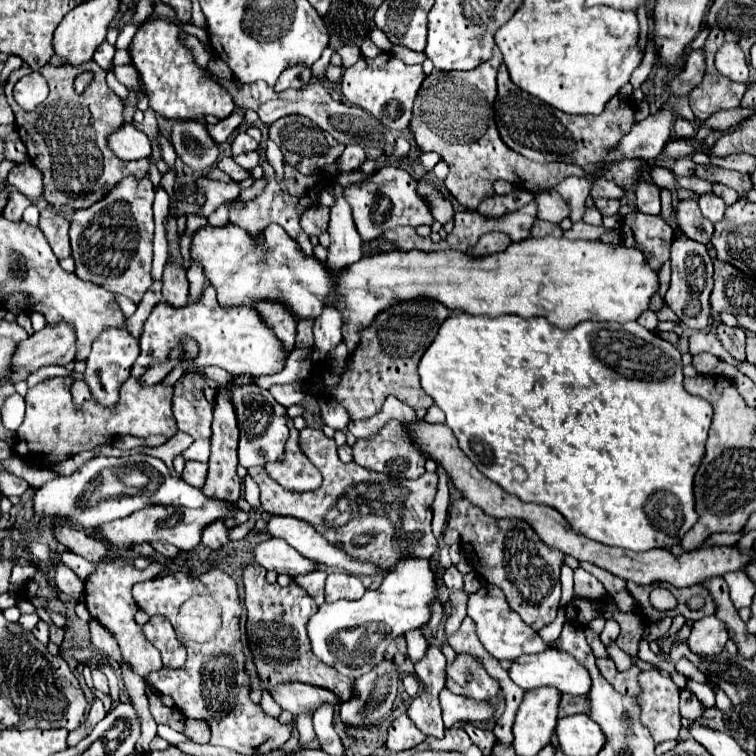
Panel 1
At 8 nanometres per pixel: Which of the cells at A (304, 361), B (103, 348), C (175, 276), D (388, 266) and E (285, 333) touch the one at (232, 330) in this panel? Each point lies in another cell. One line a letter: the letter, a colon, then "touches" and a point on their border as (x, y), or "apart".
A: touches (282, 368)
B: touches (136, 358)
C: touches (173, 305)
D: touches (227, 305)
E: touches (271, 328)

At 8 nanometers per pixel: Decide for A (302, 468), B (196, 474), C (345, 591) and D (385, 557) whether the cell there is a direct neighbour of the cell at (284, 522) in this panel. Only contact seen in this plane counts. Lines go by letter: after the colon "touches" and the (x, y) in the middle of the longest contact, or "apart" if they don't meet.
A: apart
B: apart
C: touches (350, 573)
D: touches (331, 541)

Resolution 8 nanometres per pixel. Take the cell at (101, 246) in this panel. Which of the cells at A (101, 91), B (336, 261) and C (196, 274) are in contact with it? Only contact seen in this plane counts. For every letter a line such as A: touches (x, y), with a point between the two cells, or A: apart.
A: touches (110, 191)
B: apart
C: apart

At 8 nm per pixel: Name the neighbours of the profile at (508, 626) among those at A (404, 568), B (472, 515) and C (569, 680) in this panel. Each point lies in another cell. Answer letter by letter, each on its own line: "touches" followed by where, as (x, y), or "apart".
A: apart
B: touches (510, 606)
C: touches (530, 653)

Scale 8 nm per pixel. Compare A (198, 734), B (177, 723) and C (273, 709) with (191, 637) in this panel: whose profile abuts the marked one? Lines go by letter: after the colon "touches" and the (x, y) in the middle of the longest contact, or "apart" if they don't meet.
A: touches (204, 723)
B: touches (154, 689)
C: touches (265, 712)

